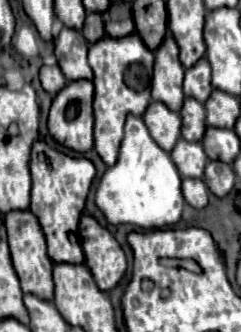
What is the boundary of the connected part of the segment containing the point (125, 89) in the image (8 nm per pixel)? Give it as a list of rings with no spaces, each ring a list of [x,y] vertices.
[[[138,33],[122,39],[104,37],[90,45],[88,63],[94,69],[94,149],[106,165],[114,165],[124,137],[126,115],[144,115],[150,105],[154,53],[140,41]]]

